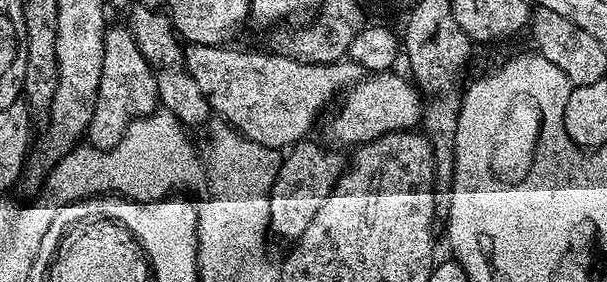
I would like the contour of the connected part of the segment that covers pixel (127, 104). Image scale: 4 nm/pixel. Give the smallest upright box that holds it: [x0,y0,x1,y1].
[92,25,159,144]

